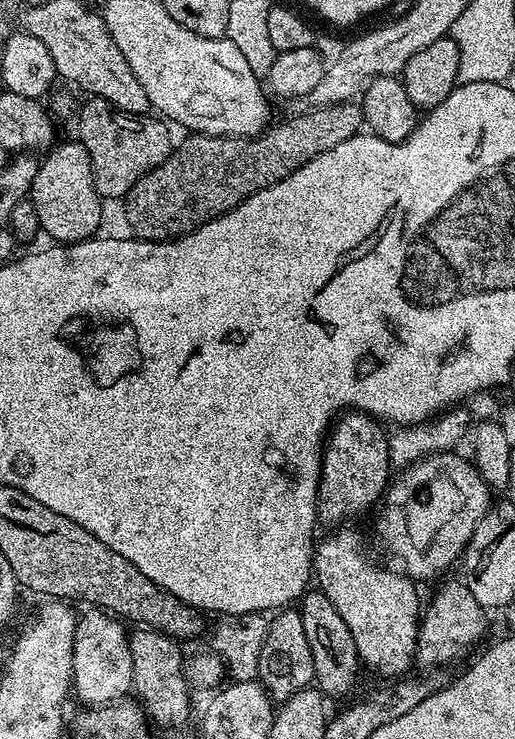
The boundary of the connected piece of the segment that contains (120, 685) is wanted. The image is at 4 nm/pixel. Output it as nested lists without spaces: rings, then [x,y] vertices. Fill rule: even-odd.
[[[88,610],[76,621],[72,655],[72,688],[84,706],[99,706],[121,700],[132,688],[129,633],[117,617],[103,610]]]

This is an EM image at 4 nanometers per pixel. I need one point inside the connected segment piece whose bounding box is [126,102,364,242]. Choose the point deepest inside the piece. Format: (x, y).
(204, 177)

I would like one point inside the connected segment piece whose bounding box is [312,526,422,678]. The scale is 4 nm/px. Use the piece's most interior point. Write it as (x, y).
(382, 608)

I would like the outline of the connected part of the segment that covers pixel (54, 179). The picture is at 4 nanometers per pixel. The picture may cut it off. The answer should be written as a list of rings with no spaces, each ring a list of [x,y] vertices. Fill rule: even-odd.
[[[76,138],[59,144],[47,149],[45,156],[48,157],[40,160],[30,199],[38,214],[40,232],[44,236],[53,236],[53,241],[61,244],[76,244],[79,240],[93,239],[101,231],[102,197],[94,186],[92,163],[90,154],[86,154],[86,146],[82,146]]]

